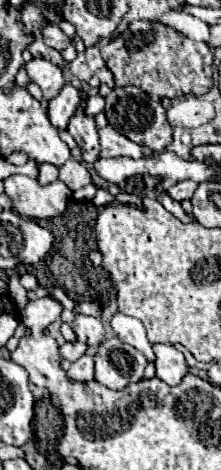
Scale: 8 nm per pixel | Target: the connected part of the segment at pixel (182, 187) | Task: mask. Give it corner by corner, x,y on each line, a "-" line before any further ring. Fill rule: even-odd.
186,179
184,183
176,183
176,187
170,187
170,189
168,189
168,195
170,195
174,201
192,199
196,187
198,187
198,183
192,183
190,179

